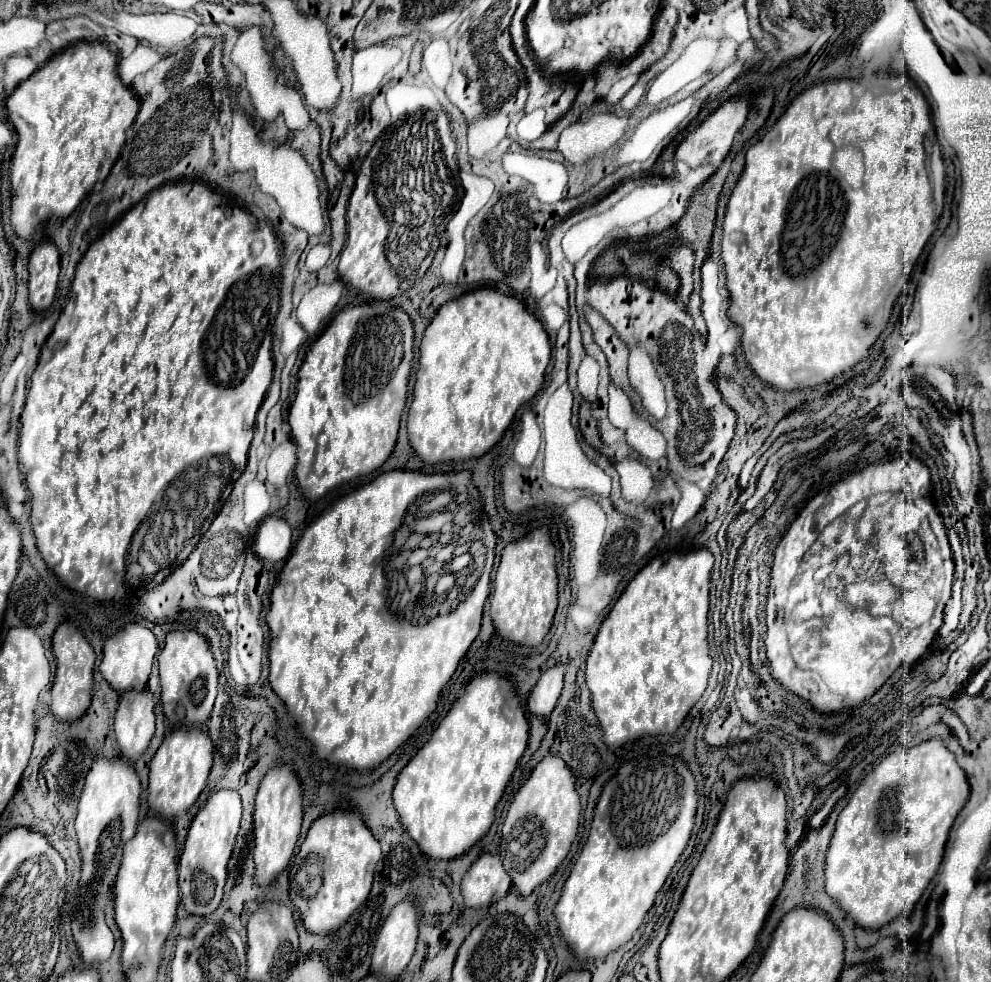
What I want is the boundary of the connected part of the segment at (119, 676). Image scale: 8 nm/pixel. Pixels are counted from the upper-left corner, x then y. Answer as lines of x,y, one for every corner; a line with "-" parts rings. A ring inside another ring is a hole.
131,623
123,631
119,631
117,635
113,635
111,639
105,641
105,645
103,645
103,661
99,665
99,671
101,671
103,679
117,693
125,693
127,689
141,691
141,689
147,687
157,649
159,649
159,645
157,645
155,635
147,627

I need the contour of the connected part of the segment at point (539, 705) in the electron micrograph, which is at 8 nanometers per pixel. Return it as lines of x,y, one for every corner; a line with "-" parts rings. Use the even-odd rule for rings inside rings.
557,665
541,675
541,679
537,681
535,689
527,699
527,709
531,715
541,719
547,719
551,715
563,689
563,673
563,665

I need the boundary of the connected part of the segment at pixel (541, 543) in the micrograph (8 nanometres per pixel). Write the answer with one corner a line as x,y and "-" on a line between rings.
537,529
527,537
509,543
501,553
501,563
495,573
495,587
489,597
489,611
495,631
527,647
537,647
549,633
557,609
557,573
555,573
555,547
547,529

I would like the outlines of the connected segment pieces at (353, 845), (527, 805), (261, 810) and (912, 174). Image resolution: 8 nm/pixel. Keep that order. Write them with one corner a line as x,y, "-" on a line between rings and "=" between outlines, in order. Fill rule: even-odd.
333,811
313,821
295,865
291,865
289,897
301,915
307,931
327,935
337,931
369,897
375,863
381,857
381,847
373,833
355,811
=
545,757
515,795
503,823
501,859
521,895
531,895
563,863
579,829
579,813
579,795
569,767
559,757
=
273,767
265,779
261,781
257,801
255,801
255,883
265,887
283,873
291,861
303,819
303,799
301,799
301,783
295,773
285,767
=
875,75
871,79
859,79
859,81
839,79
839,81
827,81
809,87
789,105
789,109
771,127
771,131
767,131
763,139
747,151
745,171
739,177
727,203
727,213
723,221
723,239
721,239
721,259
727,271
727,289
731,295
727,315
733,323
737,323
743,329
741,341
743,341
745,359
751,371
763,383
771,385
777,391
795,391
795,389
807,389
831,381
843,371
855,367
869,353
871,345
885,329
893,303
905,289
905,283
913,271
915,261
919,259
925,243
935,231
933,225
933,219
937,221
935,201
929,183
929,173
925,167
925,151
923,151
923,139
927,135
933,135
933,125
929,121
929,105
921,95
921,91
917,91
913,81
907,75
-
825,174
838,181
843,191
839,199
827,197

